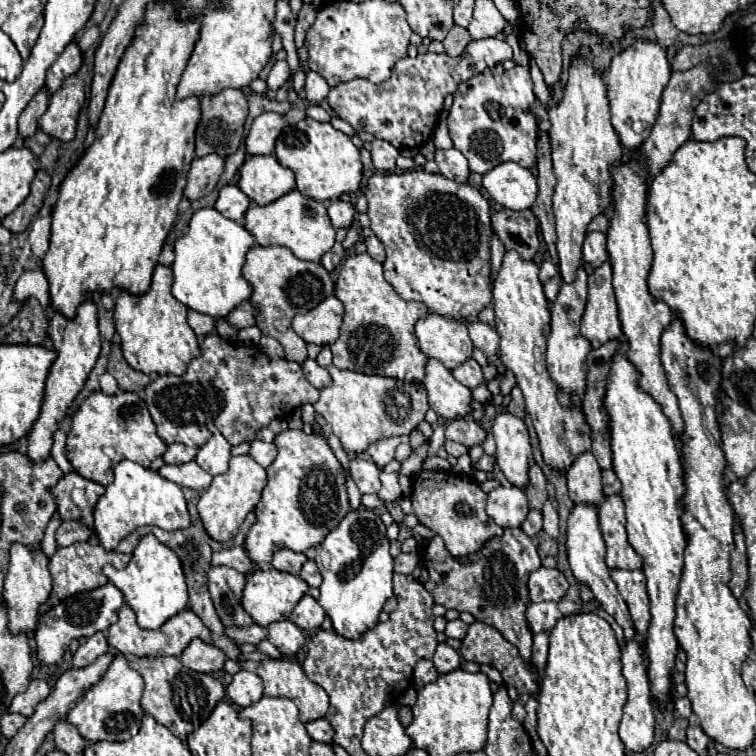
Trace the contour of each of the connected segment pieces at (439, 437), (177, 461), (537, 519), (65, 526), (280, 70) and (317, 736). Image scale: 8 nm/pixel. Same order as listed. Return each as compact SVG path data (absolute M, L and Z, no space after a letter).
M437 425L437 427L433 429L433 435L431 435L431 439L429 439L427 457L435 457L435 455L437 455L437 449L439 449L439 447L445 443L443 433L445 433L445 427L443 427L443 425Z
M173 443L169 445L167 453L163 455L163 461L165 463L171 463L171 465L181 465L181 463L187 463L187 461L193 461L195 459L195 449L193 447L187 447L183 443Z
M531 511L525 519L525 523L521 525L521 529L529 535L529 537L535 537L541 529L543 529L543 517L539 511Z
M65 519L61 523L61 527L55 533L57 537L57 545L59 547L67 547L69 543L77 543L77 541L89 541L93 537L93 529L89 529L87 525L83 525L81 521L75 519Z
M277 61L277 63L273 65L269 77L267 77L267 87L273 89L273 91L277 91L277 89L287 81L289 73L291 73L291 69L289 69L287 61Z
M315 719L315 721L309 721L305 727L307 727L307 733L309 733L309 737L311 737L313 741L329 743L329 745L331 745L335 731L333 731L333 727L331 727L331 723L329 723L327 719Z

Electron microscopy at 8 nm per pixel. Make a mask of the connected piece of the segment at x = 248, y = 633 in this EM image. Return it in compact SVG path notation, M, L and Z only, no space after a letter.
M251 623L249 627L245 629L239 629L239 627L227 627L225 633L231 637L231 639L237 639L237 643L253 643L257 645L259 641L263 641L267 637L267 629L257 625L257 623Z

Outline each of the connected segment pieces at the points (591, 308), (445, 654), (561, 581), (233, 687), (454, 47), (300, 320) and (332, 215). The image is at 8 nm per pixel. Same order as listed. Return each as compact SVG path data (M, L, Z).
M603 263L589 275L589 295L581 319L581 335L591 343L593 349L611 339L623 337L611 273L611 265Z
M439 643L437 645L437 651L433 655L433 663L437 667L439 673L449 673L449 671L455 671L459 669L461 665L461 657L455 649L451 649L447 643Z
M541 567L531 573L529 577L529 599L531 603L537 601L561 601L567 593L567 579L559 569Z
M239 671L227 687L229 699L239 707L249 707L263 697L263 683L257 673Z
M453 25L451 31L447 33L445 41L443 41L445 53L447 53L449 57L459 57L459 55L465 51L465 47L469 45L469 41L471 41L469 31L463 29L463 27L459 27L459 25Z
M335 295L327 297L313 311L305 315L297 315L297 319L293 319L293 329L307 343L331 345L339 337L343 311L345 307Z
M333 199L327 207L327 213L329 213L329 219L335 229L339 229L339 227L347 229L355 219L355 207L347 201L341 201L341 199Z

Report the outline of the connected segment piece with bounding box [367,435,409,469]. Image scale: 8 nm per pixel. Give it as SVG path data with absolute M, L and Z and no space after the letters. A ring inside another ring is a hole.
M408 435L383 439L383 441L373 443L373 445L367 449L367 453L371 455L373 463L375 463L379 469L383 469L385 465L389 465L389 463L395 459L395 447L397 447L399 443L405 442L409 442Z

